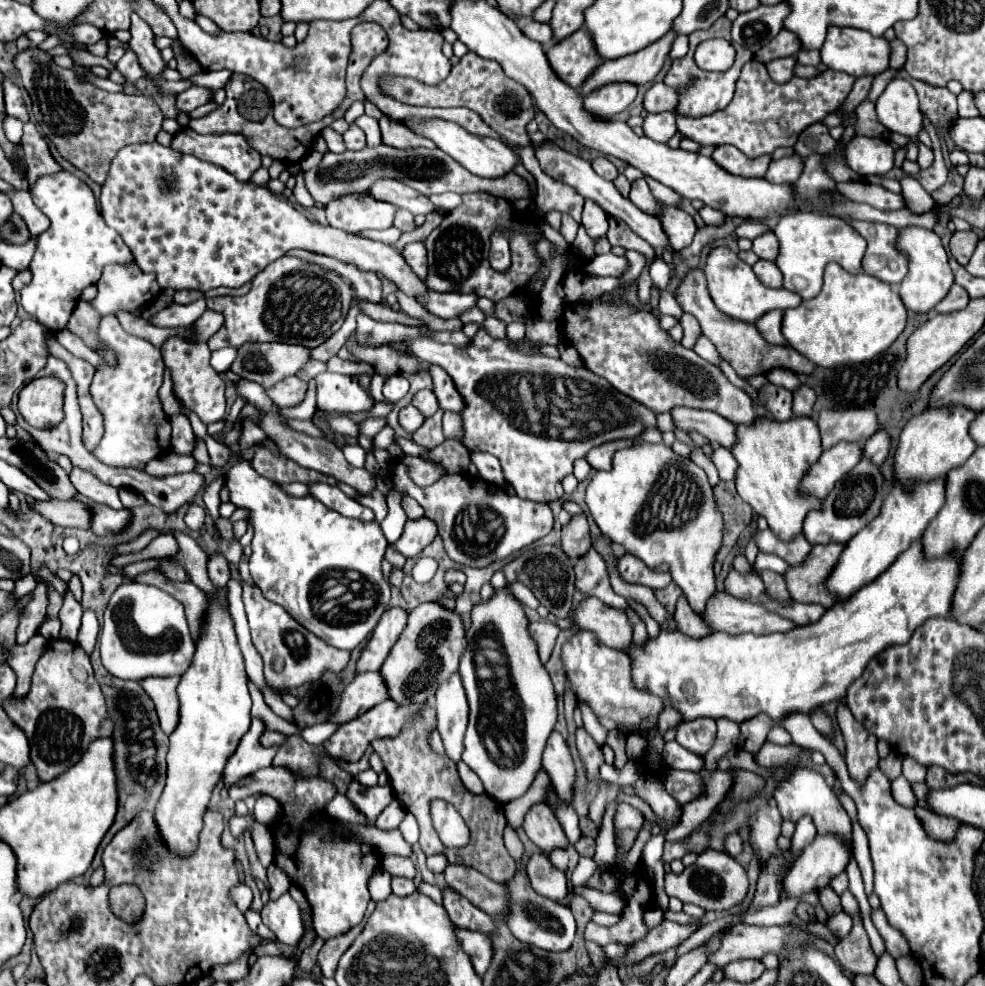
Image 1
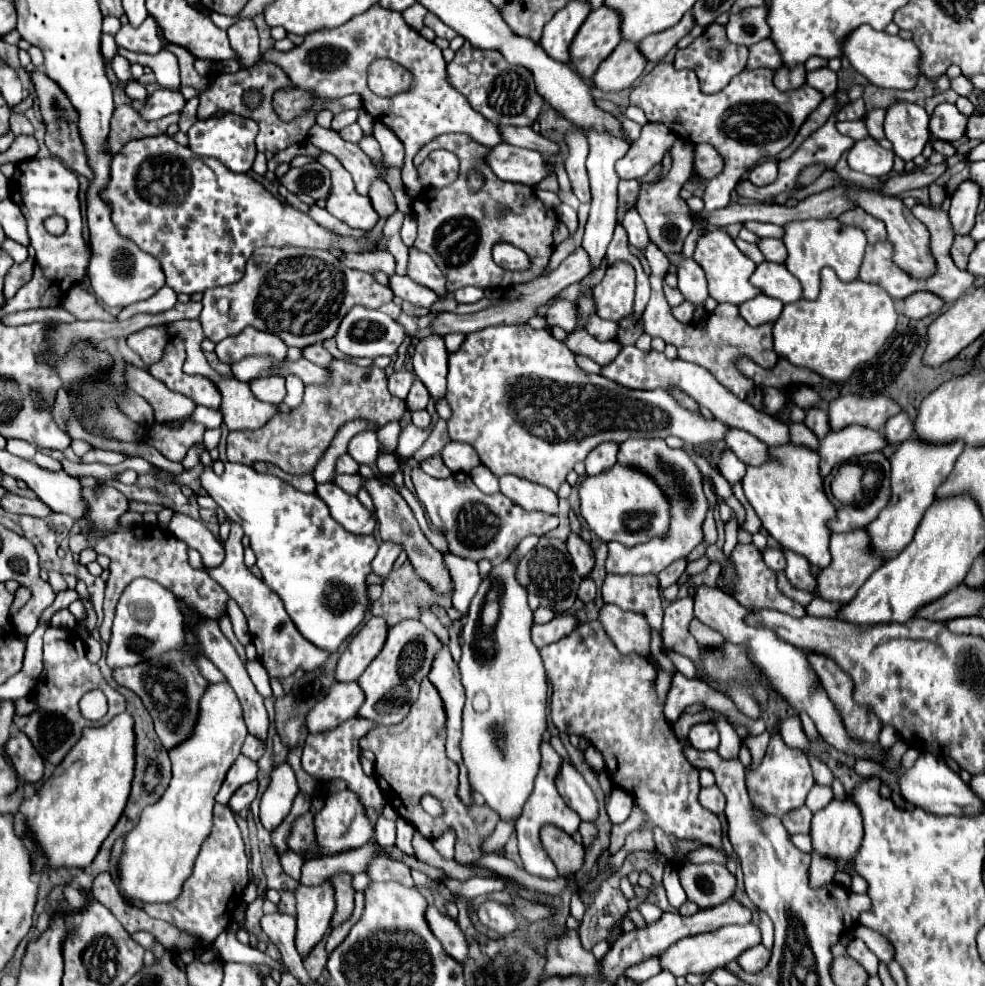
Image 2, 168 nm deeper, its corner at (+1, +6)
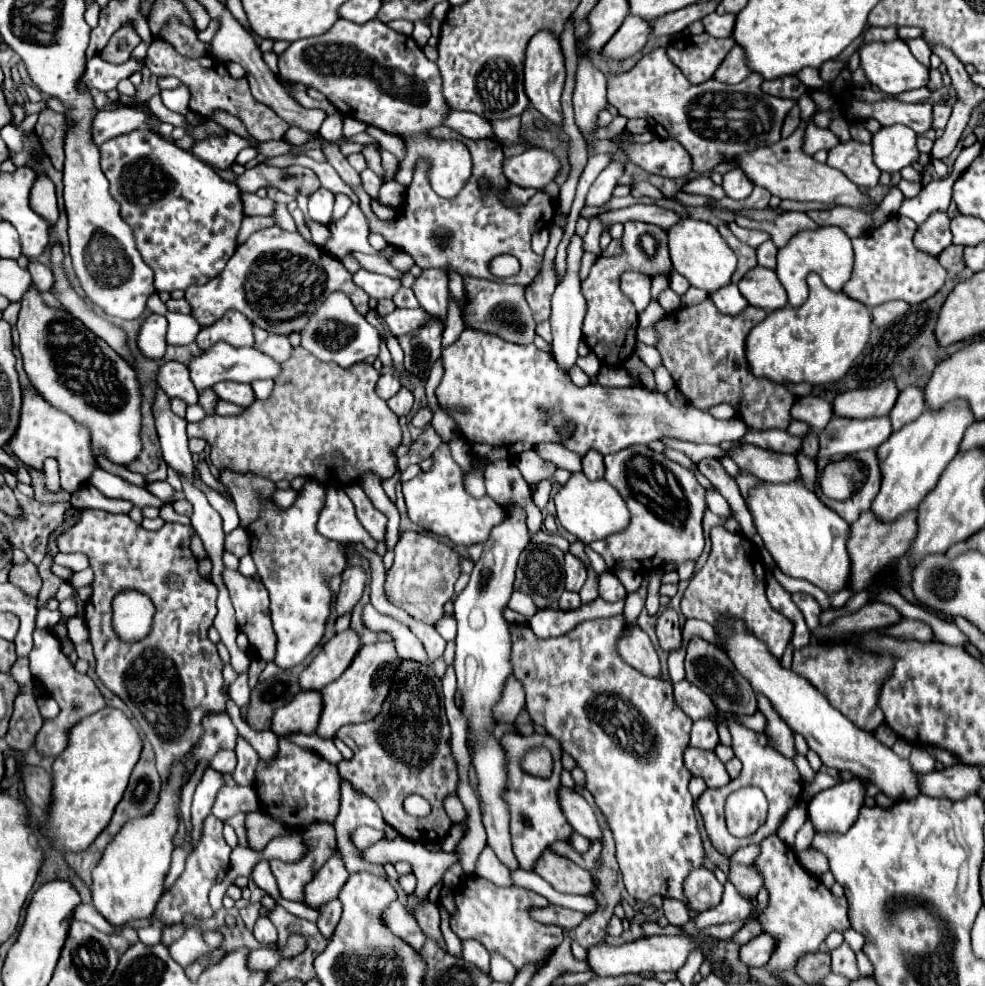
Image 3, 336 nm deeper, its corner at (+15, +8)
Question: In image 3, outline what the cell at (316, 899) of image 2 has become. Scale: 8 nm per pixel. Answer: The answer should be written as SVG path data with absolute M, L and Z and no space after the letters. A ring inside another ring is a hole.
M333 854L333 858L325 862L321 872L317 872L317 876L313 878L313 884L309 884L309 888L305 890L305 902L309 908L319 908L321 904L337 898L339 890L347 882L349 872L343 860L335 856L337 854Z

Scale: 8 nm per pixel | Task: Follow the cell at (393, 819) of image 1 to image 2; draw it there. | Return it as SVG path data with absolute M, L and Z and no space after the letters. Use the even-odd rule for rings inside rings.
M379 816L377 824L375 824L375 840L381 846L395 844L395 822L393 820L387 820L385 816Z

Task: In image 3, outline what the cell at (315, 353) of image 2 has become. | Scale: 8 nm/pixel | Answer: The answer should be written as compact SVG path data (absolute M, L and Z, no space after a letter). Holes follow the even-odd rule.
M269 334L269 338L263 342L263 344L253 344L251 348L259 350L261 354L267 354L269 358L273 358L275 362L281 362L281 360L287 360L289 358L289 352L291 352L291 344L285 336L277 336L277 334Z

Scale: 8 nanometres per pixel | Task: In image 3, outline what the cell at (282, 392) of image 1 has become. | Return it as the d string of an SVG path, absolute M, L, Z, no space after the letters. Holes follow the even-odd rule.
M225 382L225 384L215 384L211 390L219 400L225 400L225 402L231 402L231 404L237 404L243 408L247 408L255 400L251 384Z

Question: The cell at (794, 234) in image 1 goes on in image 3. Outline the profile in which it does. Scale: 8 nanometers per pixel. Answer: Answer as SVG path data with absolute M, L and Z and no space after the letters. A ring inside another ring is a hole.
M819 228L819 232L801 232L789 240L777 254L777 278L787 290L789 306L799 308L807 298L807 274L815 272L823 278L825 286L833 292L841 292L853 272L853 248L849 236L841 228Z

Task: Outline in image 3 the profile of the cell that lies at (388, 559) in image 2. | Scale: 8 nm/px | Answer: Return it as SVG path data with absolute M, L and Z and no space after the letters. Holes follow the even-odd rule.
M347 568L343 572L343 582L341 588L335 596L335 612L337 616L349 614L353 606L359 602L363 588L365 588L365 570L363 568Z

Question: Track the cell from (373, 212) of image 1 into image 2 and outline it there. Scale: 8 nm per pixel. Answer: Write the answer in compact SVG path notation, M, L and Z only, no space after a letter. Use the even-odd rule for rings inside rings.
M321 152L317 156L317 162L321 162L325 168L329 168L331 180L333 180L331 196L327 200L327 212L333 214L335 218L343 220L351 228L371 230L379 222L379 214L375 212L371 198L361 196L355 190L351 174L347 174L347 170L343 170L341 162L333 154Z

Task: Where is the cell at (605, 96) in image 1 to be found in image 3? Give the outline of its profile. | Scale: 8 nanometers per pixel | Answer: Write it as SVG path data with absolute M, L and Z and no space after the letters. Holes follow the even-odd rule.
M629 14L623 26L617 30L617 34L605 44L603 52L615 60L629 58L631 54L639 52L645 46L649 36L651 36L651 22Z

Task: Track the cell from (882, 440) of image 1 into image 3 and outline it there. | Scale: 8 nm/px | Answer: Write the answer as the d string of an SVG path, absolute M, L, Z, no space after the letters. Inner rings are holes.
M907 386L901 394L897 404L893 406L889 418L893 424L893 430L899 430L905 422L915 420L923 410L927 408L925 404L925 394L919 386Z

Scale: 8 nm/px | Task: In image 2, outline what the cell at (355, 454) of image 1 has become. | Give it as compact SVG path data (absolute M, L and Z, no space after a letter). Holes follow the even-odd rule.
M343 454L343 456L339 456L339 460L337 460L337 474L353 474L353 472L357 472L359 470L359 464L349 456L349 454Z

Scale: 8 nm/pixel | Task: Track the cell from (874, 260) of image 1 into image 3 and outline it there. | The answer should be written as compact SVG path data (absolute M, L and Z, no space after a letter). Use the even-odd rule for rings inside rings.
M891 188L891 192L885 196L879 208L875 208L873 212L861 212L847 206L835 206L829 210L809 210L807 216L815 220L819 226L837 226L849 238L855 238L855 236L863 236L865 232L873 232L873 228L879 228L881 224L885 224L891 212L897 214L901 202L903 202L901 190Z

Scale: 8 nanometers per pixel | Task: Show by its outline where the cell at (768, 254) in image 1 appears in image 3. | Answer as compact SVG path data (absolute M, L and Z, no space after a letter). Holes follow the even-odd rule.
M767 240L765 244L761 244L757 248L757 260L759 260L759 266L763 266L763 268L775 270L775 266L777 266L775 256L777 256L777 248L775 248L775 244L771 240Z

